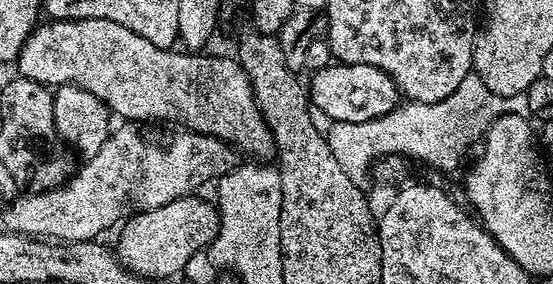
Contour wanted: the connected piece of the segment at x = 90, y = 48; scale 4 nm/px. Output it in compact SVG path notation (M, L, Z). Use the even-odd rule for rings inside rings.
M64 18L62 20L47 20L42 24L36 25L28 36L26 44L21 48L17 59L18 73L24 78L32 78L35 82L41 82L48 88L58 88L68 84L74 84L81 87L82 90L93 92L95 96L107 103L108 110L112 115L121 117L123 120L139 120L135 118L164 118L165 121L171 122L176 118L180 122L180 127L193 130L197 134L211 134L215 138L219 138L223 142L234 144L244 155L256 154L256 159L267 160L272 157L275 150L275 139L272 135L270 126L267 125L266 119L263 118L262 111L259 110L258 103L255 102L254 88L251 86L250 79L247 78L243 67L239 65L234 57L231 58L211 58L206 62L205 59L199 58L198 53L182 52L183 54L175 54L174 49L162 50L157 48L157 44L149 44L149 40L145 40L145 36L137 36L137 32L133 32L129 28L125 28L125 24L117 24L108 18Z

